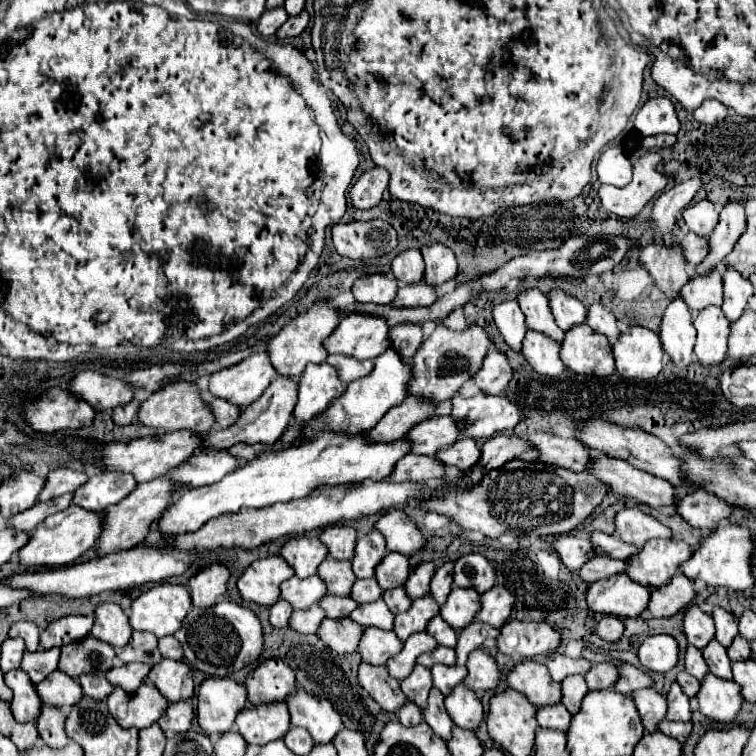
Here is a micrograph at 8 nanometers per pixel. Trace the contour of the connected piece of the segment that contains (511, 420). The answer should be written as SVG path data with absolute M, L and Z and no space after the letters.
M478 393L470 399L466 399L462 395L454 395L452 397L452 417L458 417L458 423L462 423L466 437L488 439L488 437L492 437L492 433L498 433L504 429L512 431L524 419L524 411L518 405L514 405L512 401L508 401L506 397Z

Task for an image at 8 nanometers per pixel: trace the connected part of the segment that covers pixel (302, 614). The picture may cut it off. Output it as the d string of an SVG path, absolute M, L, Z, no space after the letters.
M312 605L310 609L304 611L294 611L290 615L290 629L294 629L296 633L316 633L320 621L326 617L326 613L320 613L320 605Z

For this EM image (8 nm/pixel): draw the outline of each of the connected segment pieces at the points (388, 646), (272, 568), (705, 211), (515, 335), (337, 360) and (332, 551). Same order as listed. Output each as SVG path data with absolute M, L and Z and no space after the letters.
M364 627L358 643L358 653L362 661L370 665L384 665L400 649L402 649L402 641L398 641L396 633L380 627Z
M266 557L254 561L238 579L242 599L258 605L274 605L280 597L280 583L294 575L292 567L282 557Z
M704 199L694 205L688 205L682 211L682 219L690 227L690 231L694 231L696 235L708 237L714 231L714 227L718 225L718 211L710 201Z
M510 299L510 301L502 301L502 303L494 305L492 315L494 315L494 323L500 329L506 343L514 351L520 351L522 337L526 333L526 323L524 323L524 313L518 307L518 301Z
M328 355L326 363L334 365L338 369L338 373L342 375L342 381L346 381L346 383L366 377L366 373L370 373L370 369L374 365L374 361L370 361L370 359L358 361L354 357L346 357L346 355Z
M330 525L322 531L320 541L328 547L328 555L334 559L352 559L356 545L356 531L348 525Z

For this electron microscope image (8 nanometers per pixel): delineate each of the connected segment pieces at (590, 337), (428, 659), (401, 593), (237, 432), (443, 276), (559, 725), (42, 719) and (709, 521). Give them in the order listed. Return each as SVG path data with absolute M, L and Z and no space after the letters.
M586 323L574 325L566 331L560 345L560 359L564 365L582 375L606 377L614 371L614 357L610 353L610 343L604 335L594 333Z
M438 645L434 651L430 651L430 653L426 653L426 655L420 655L420 657L418 657L418 663L424 665L424 667L432 667L432 665L436 665L436 663L454 665L454 663L456 663L456 653L454 653L454 649L450 649L450 647Z
M396 587L396 589L390 589L390 591L384 591L382 595L384 603L390 607L390 611L396 615L396 613L402 613L410 607L410 599L406 597L406 591L402 587Z
M278 375L270 387L266 389L266 393L262 393L262 397L258 401L254 401L254 405L248 405L242 409L242 417L228 429L224 431L210 431L206 437L206 449L200 449L198 453L208 453L208 451L222 451L228 449L230 445L236 443L274 443L282 437L282 433L286 431L288 423L292 421L292 411L296 405L296 395L298 395L298 383L292 377L284 377Z
M432 243L432 245L424 245L420 251L422 251L424 263L426 263L424 281L438 285L456 275L458 261L456 261L456 255L452 249L448 249L442 243Z
M562 703L540 707L538 713L536 713L536 719L538 719L540 727L550 727L550 729L560 729L560 731L568 729L570 717L572 715L568 713L568 709Z
M42 705L42 711L36 719L36 727L40 733L40 739L48 745L48 747L64 747L68 745L68 737L64 731L64 721L66 715L60 707L52 707L52 705Z
M704 489L678 495L674 507L676 513L696 529L714 529L718 521L730 515L730 505Z

